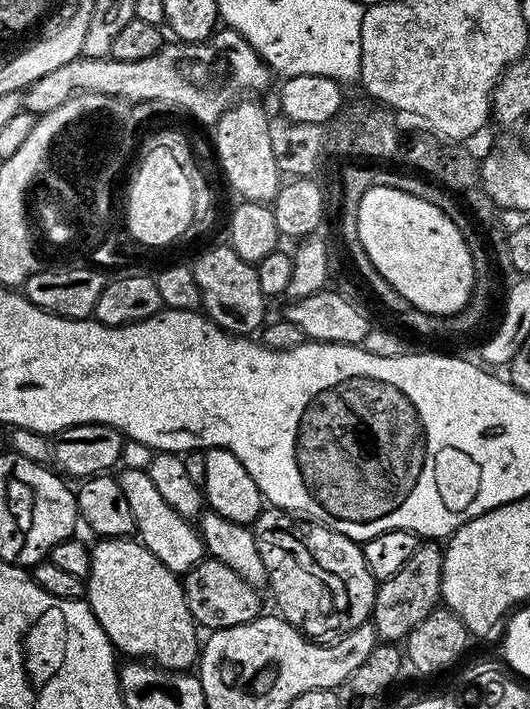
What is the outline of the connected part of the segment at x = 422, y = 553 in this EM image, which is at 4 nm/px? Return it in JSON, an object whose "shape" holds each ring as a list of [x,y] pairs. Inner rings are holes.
{"shape":[[[422,542],[406,566],[394,574],[394,578],[379,581],[370,622],[376,627],[377,637],[384,642],[400,642],[441,603],[442,562],[444,549],[436,542]]]}

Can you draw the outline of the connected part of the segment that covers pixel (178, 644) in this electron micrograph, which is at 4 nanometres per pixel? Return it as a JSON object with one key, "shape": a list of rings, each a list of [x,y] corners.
{"shape":[[[109,536],[97,539],[91,545],[92,565],[86,581],[86,603],[94,618],[106,630],[112,647],[128,658],[151,662],[169,672],[182,672],[197,663],[202,647],[201,637],[196,637],[198,625],[186,606],[186,594],[181,577],[162,566],[154,554],[139,539],[127,536]]]}

